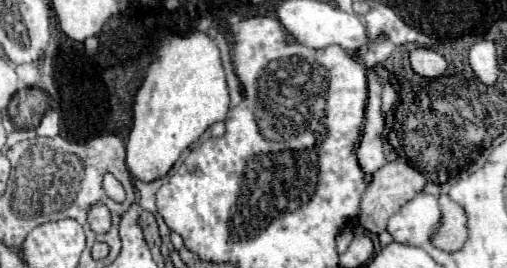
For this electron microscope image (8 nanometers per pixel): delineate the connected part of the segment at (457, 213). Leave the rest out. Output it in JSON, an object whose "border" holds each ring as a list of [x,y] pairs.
{"border":[[[440,195],[438,203],[442,209],[442,219],[430,241],[438,249],[458,251],[466,239],[466,215],[464,215],[462,207],[452,203],[452,199],[448,195]]]}

